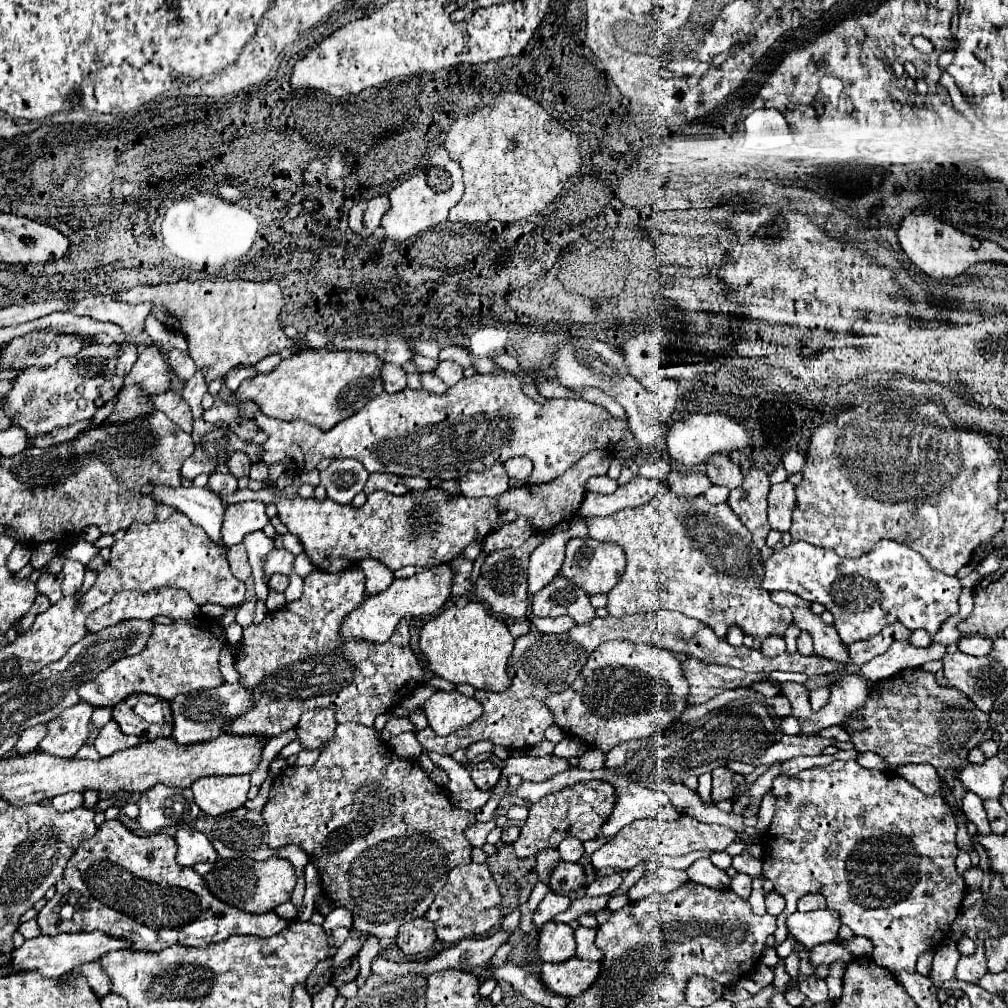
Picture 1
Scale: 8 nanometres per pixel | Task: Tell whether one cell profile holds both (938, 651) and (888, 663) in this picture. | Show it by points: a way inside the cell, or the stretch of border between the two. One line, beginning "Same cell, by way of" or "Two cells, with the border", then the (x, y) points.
Same cell, by way of (913, 657)

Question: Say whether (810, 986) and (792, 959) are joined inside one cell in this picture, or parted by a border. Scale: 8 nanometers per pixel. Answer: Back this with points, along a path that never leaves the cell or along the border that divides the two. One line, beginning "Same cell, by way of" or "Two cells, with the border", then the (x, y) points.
Two cells, with the border (794, 951), (800, 953), (801, 957), (799, 977), (796, 979), (796, 981)

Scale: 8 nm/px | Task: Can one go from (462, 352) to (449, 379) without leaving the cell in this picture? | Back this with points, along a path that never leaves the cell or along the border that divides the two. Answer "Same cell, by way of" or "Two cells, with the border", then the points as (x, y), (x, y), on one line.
Two cells, with the border (440, 362), (450, 360), (451, 362), (455, 362), (459, 366), (462, 366), (462, 369), (464, 370)

